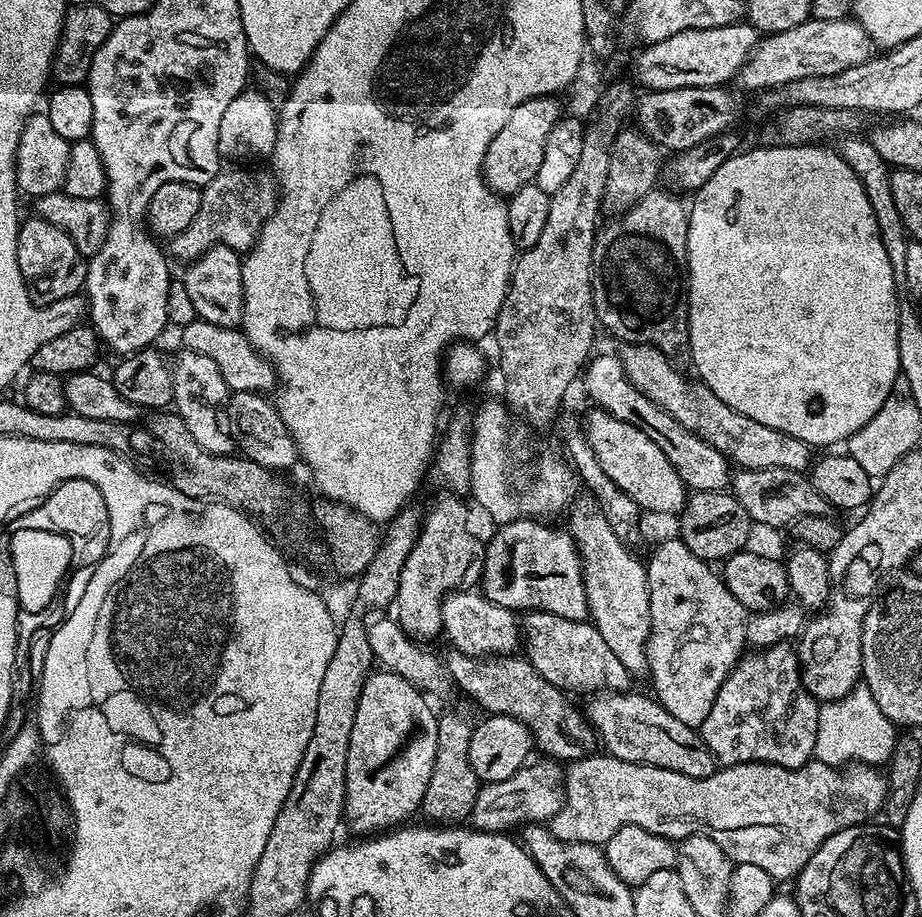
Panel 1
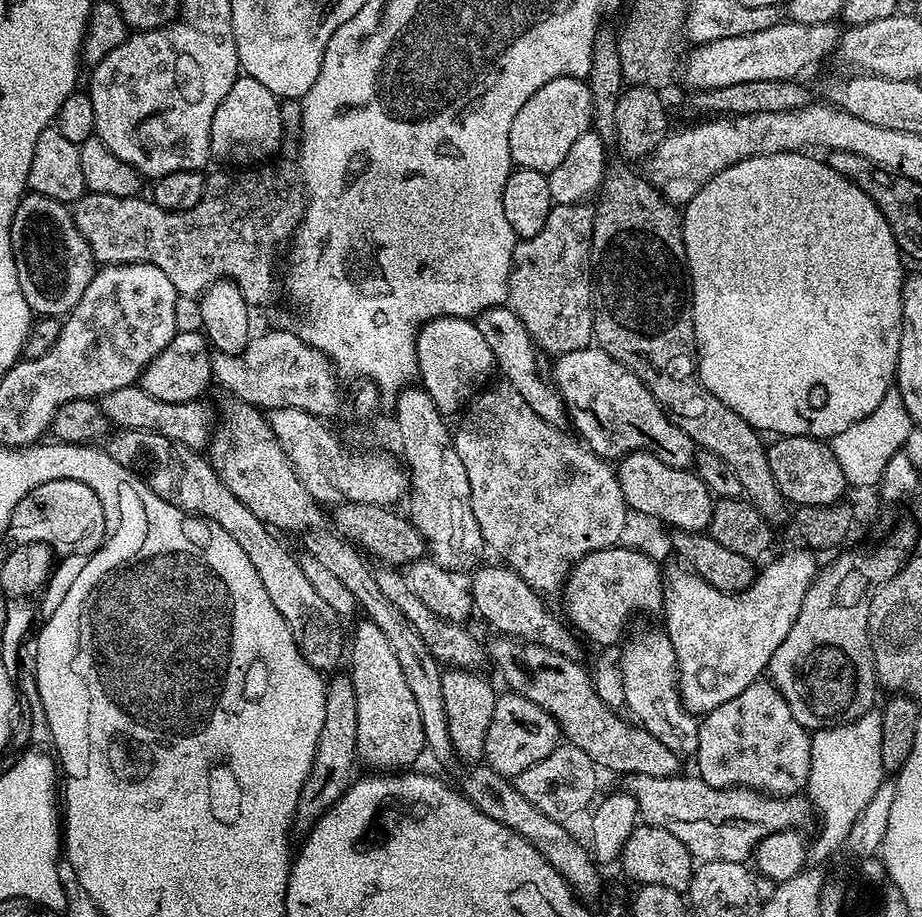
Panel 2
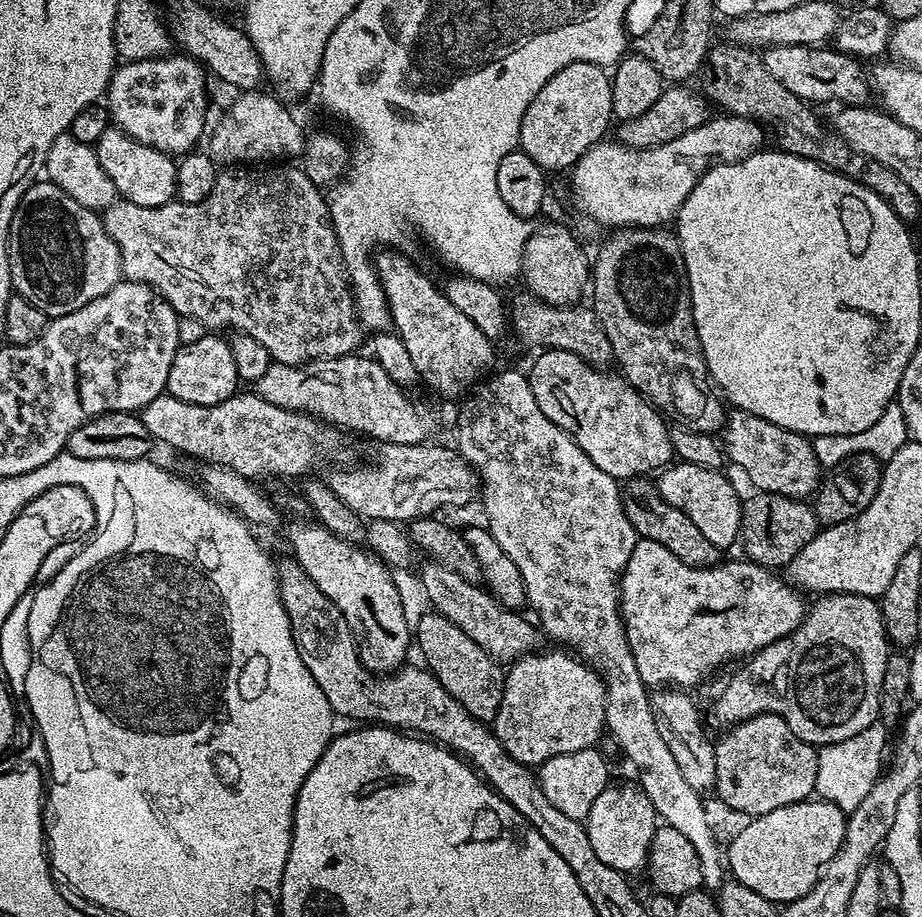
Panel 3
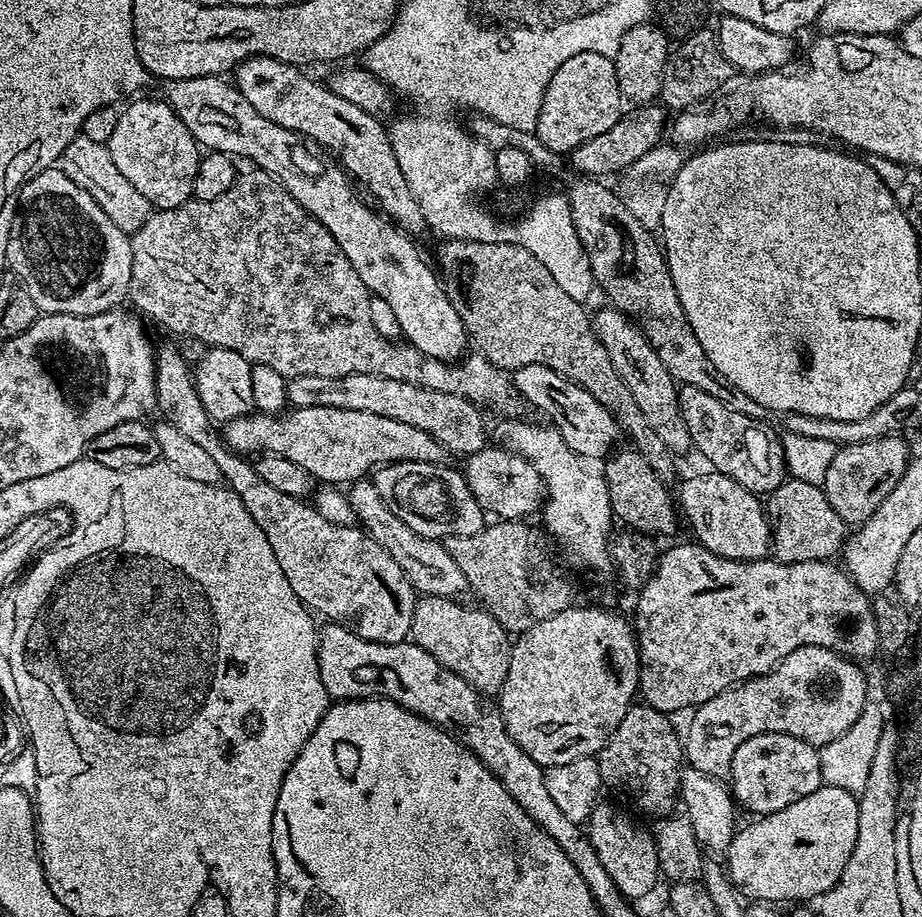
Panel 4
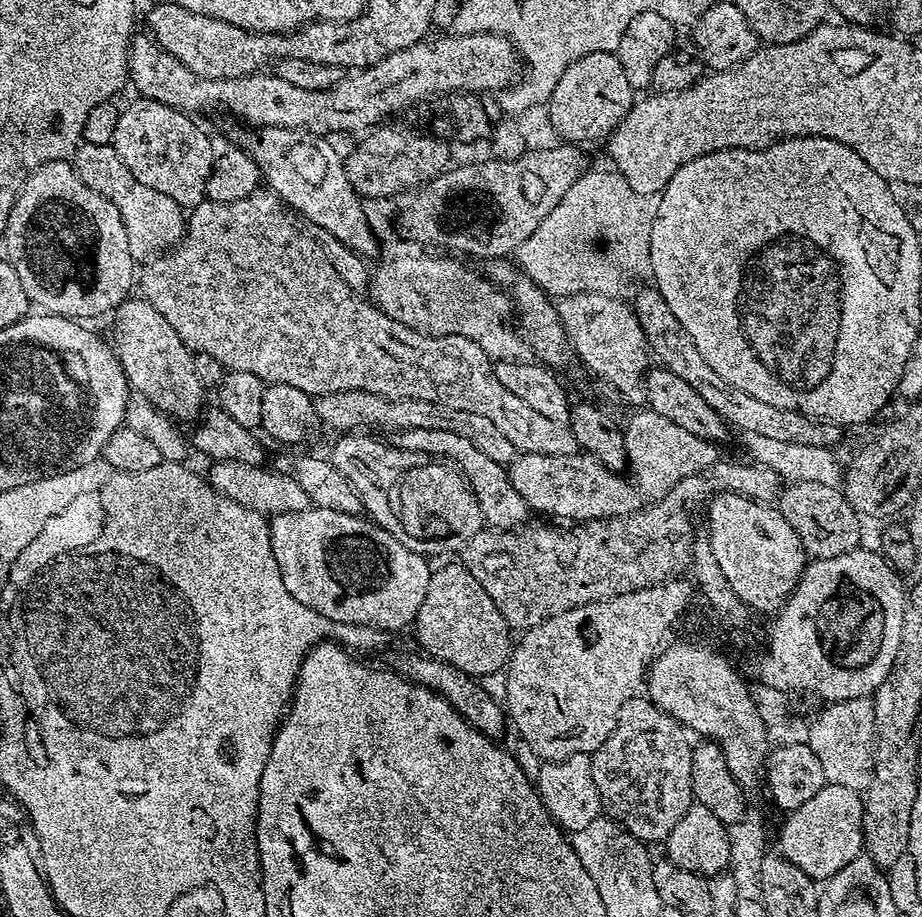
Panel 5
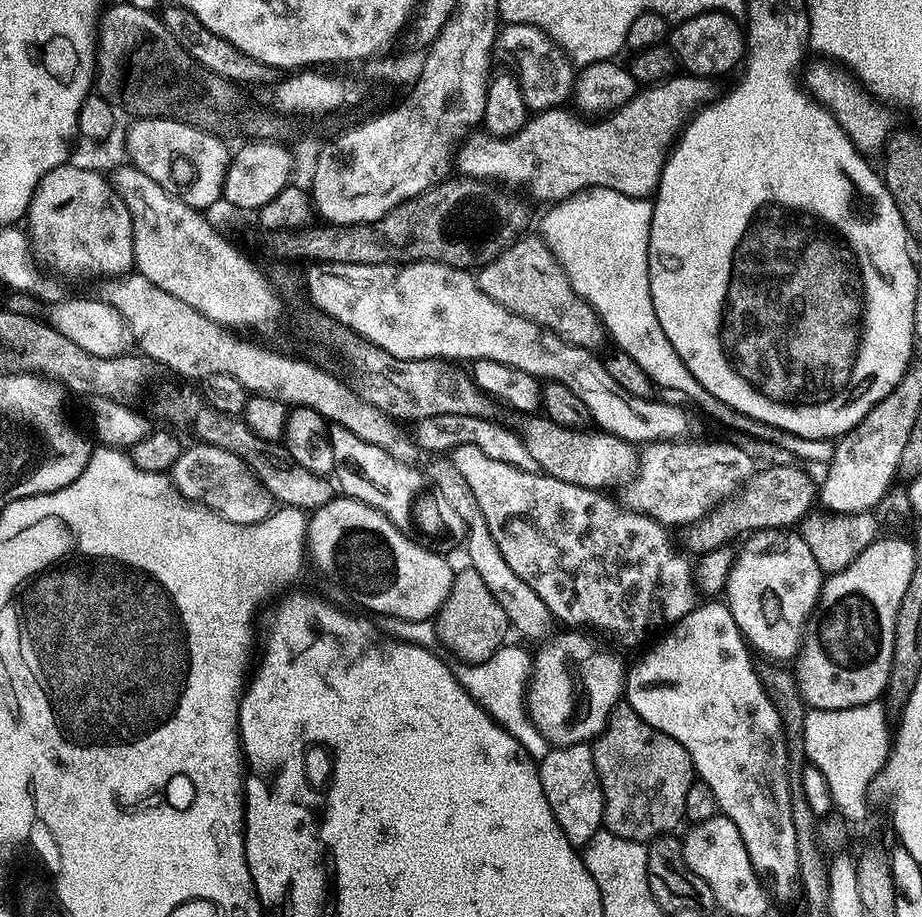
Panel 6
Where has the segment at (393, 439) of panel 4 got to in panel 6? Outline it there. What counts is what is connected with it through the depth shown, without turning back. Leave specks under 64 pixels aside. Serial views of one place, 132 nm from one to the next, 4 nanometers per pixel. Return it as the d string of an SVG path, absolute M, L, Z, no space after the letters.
M457 444L451 449L452 468L460 475L460 480L465 484L467 495L474 498L476 503L475 511L484 519L484 524L488 527L488 532L492 535L494 548L502 552L502 558L506 558L510 570L522 578L546 602L546 606L552 612L557 621L560 620L564 626L584 626L580 624L590 624L596 628L606 628L610 632L621 632L622 635L628 636L632 631L640 632L643 628L648 628L651 624L660 624L664 619L668 622L680 620L685 614L692 611L694 601L692 601L692 592L694 593L694 572L688 566L687 562L672 549L672 544L668 541L669 529L663 524L659 524L654 518L642 516L637 512L629 512L619 503L614 504L608 497L604 496L601 491L595 488L583 488L574 486L570 482L562 482L553 476L546 476L543 472L523 472L514 466L506 466L506 462L498 462L498 458L490 458L490 454L478 450L478 446L473 444Z

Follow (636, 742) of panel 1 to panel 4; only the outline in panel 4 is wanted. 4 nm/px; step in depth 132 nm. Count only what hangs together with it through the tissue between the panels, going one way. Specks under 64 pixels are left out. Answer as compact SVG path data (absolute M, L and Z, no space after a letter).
M371 479L352 481L346 492L348 502L356 515L359 527L368 533L398 566L402 566L402 574L411 582L420 596L441 596L451 600L463 597L463 592L469 591L466 578L454 558L444 549L443 543L430 538L422 538L422 534L414 534L409 521L398 518L398 514L391 508L389 501L383 500L378 494L375 483Z

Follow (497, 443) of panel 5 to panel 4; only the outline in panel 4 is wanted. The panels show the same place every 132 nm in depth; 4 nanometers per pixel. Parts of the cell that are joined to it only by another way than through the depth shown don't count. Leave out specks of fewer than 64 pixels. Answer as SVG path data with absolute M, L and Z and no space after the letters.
M350 374L338 378L317 376L293 376L287 381L288 402L292 408L306 406L330 406L342 410L366 410L386 418L398 418L406 426L414 426L430 434L449 453L457 452L467 458L486 446L481 409L466 398L454 394L442 394L407 384L394 378L382 378L374 374Z

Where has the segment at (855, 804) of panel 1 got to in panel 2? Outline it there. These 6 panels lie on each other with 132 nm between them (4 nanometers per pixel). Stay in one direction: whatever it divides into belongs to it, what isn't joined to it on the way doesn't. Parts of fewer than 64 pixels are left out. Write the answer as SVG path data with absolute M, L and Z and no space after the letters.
M684 775L628 776L626 792L637 800L643 823L670 830L670 834L674 834L674 838L678 838L678 842L682 842L682 846L686 846L700 862L725 860L743 864L768 835L803 829L803 824L814 816L813 805L800 794L769 796L754 788L715 788L699 775Z

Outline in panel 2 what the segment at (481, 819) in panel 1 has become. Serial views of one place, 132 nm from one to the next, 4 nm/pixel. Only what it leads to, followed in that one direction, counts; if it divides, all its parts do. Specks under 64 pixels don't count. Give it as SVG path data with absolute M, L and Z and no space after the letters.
M561 742L554 751L546 754L546 758L542 758L542 762L526 766L522 774L514 777L514 783L519 794L542 810L547 817L568 822L571 816L578 815L588 803L591 805L597 799L596 775L596 765L583 750L578 750L578 746L573 744Z

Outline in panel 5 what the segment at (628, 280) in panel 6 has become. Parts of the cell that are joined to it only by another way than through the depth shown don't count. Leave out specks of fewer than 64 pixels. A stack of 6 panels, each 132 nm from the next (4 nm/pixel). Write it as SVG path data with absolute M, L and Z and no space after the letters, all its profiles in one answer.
M589 170L584 177L550 210L550 214L530 234L530 238L524 244L525 269L536 268L534 279L541 288L547 290L553 297L563 298L576 296L579 292L597 292L607 296L619 297L620 287L628 280L628 275L639 264L648 264L648 251L650 250L650 230L652 229L652 217L654 204L647 196L640 196L620 177L619 172L595 172Z

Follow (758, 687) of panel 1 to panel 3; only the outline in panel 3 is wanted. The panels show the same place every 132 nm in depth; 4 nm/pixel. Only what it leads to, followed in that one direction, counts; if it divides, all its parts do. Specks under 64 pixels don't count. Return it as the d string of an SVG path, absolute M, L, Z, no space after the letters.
M758 714L749 720L742 720L739 724L732 725L723 733L719 741L715 741L716 750L716 787L715 795L720 795L720 800L728 808L741 812L744 818L753 818L769 814L779 807L790 806L792 803L802 803L809 799L816 791L818 778L817 749L806 740L799 740L786 726L781 716L774 714Z

